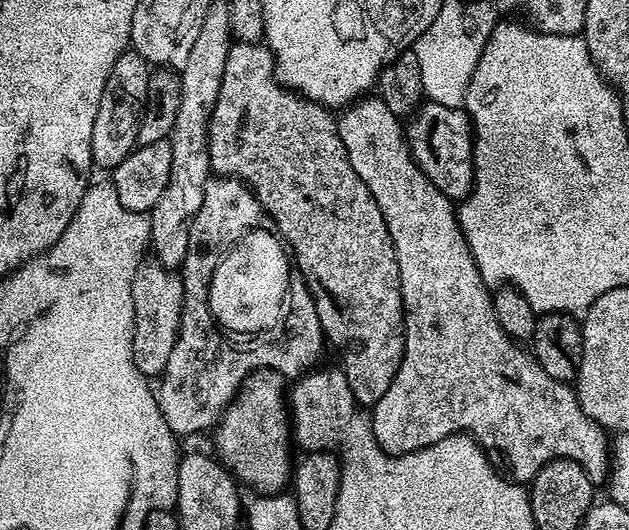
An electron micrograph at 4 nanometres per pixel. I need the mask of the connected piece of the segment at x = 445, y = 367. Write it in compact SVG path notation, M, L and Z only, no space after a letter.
M364 97L356 99L354 103L342 108L337 119L341 141L345 145L345 153L349 157L349 165L353 165L353 170L357 172L357 177L365 181L369 193L373 193L373 201L377 201L377 209L381 209L381 217L385 217L385 225L389 229L389 237L393 241L393 249L397 257L397 269L399 270L399 280L401 281L401 297L403 298L403 356L401 365L385 392L385 397L377 401L370 412L371 428L375 434L377 445L382 451L387 451L391 455L404 455L409 451L420 451L422 447L433 445L441 441L447 435L456 433L466 433L472 439L478 441L479 446L487 453L487 458L504 476L510 477L514 482L524 485L530 484L535 474L546 465L551 459L572 459L585 469L589 481L596 485L606 484L611 470L611 452L609 450L608 432L593 417L589 417L581 409L579 399L575 396L574 390L568 384L557 381L541 369L541 365L535 360L534 354L526 346L520 345L516 340L507 335L505 329L498 324L497 313L494 312L494 301L492 292L488 284L484 283L481 273L475 264L473 253L463 236L463 230L459 224L456 204L425 173L415 164L415 158L411 156L411 147L407 143L404 124L400 116L394 115L385 105L385 101L378 97Z

